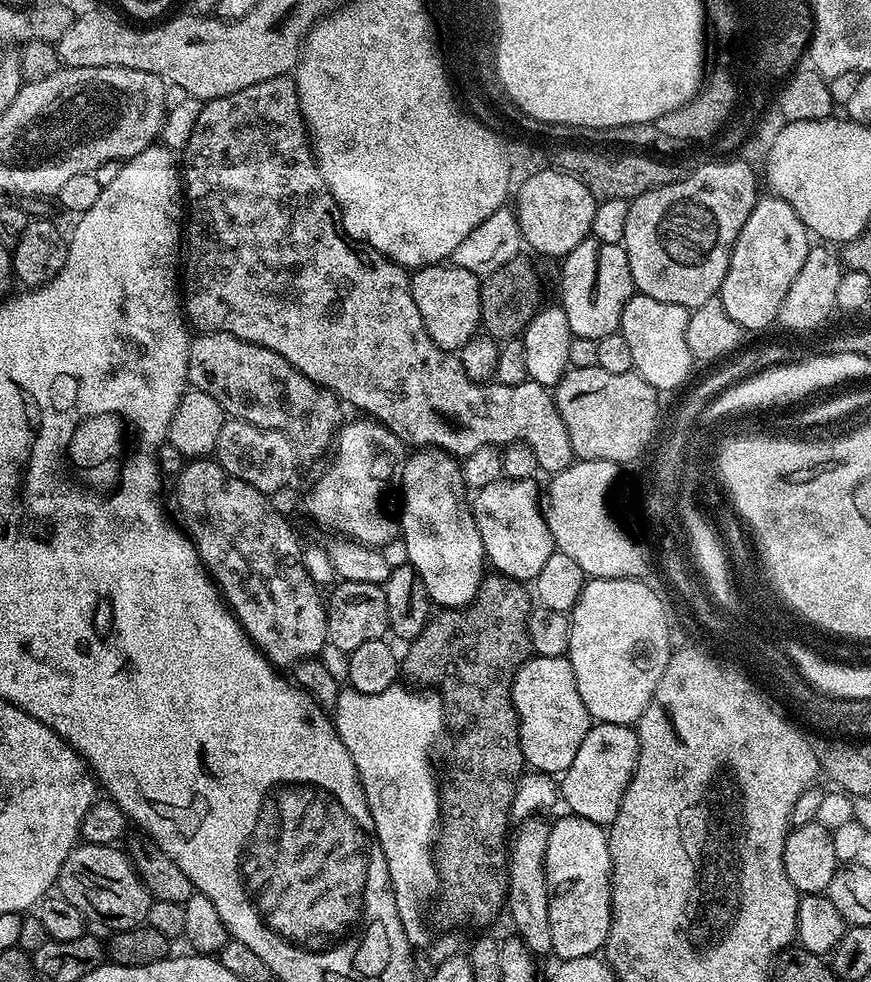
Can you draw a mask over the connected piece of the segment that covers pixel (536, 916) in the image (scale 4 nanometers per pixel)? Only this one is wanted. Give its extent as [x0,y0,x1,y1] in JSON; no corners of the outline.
[506,818,552,957]

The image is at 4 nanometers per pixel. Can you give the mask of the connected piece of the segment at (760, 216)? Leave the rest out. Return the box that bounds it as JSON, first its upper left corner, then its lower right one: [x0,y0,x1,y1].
[718,195,810,333]

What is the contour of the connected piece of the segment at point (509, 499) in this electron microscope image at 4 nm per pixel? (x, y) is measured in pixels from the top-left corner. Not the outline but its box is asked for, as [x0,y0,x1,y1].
[470,478,554,582]

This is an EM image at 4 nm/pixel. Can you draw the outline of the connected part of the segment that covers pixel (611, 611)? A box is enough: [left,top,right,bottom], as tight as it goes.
[566,578,671,725]

